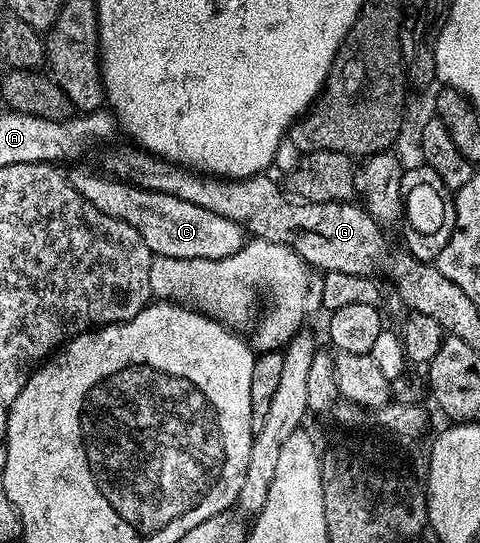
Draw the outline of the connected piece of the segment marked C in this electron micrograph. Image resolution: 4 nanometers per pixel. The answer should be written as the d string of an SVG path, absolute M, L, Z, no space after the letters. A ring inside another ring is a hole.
M79 168L75 173L70 173L69 179L92 208L101 210L101 214L109 214L109 218L133 226L133 230L141 234L145 246L149 246L155 256L216 260L229 258L243 248L245 230L237 222L223 218L221 214L203 210L201 206L193 206L193 202L181 202L181 198L157 194L153 190L141 190L137 186L115 179L110 174L102 175L98 176L95 172L86 172Z

